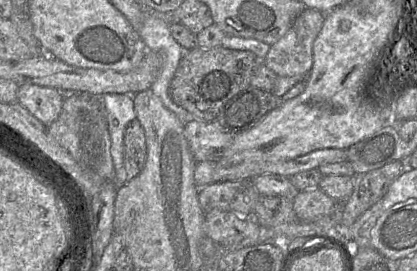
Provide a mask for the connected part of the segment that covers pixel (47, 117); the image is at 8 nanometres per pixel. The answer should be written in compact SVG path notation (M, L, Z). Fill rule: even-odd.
M19 84L18 102L44 125L51 125L60 115L64 93L52 87Z

